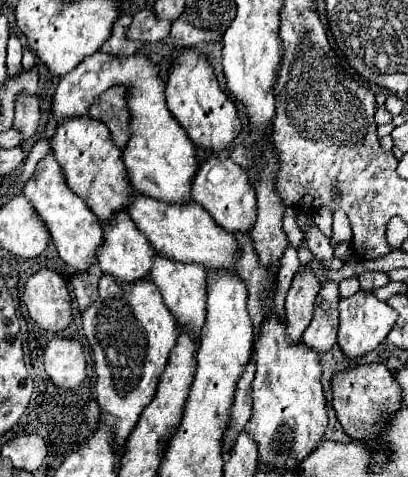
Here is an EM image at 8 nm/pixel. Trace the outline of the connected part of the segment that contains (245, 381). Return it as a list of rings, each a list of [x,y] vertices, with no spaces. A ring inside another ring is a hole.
[[[253,360],[245,366],[245,372],[237,384],[235,390],[235,402],[233,402],[233,410],[231,410],[231,422],[229,428],[223,436],[223,452],[227,456],[227,452],[233,448],[237,436],[243,432],[247,420],[251,418],[251,382],[255,378],[255,364]]]

